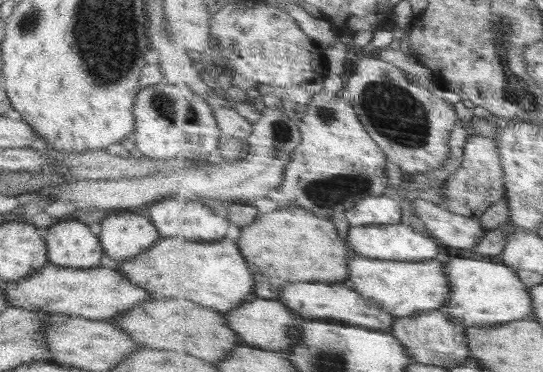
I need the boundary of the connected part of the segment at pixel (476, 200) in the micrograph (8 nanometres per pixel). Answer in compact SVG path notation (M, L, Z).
M482 134L469 135L462 166L450 176L444 188L440 189L445 193L445 203L440 205L466 217L480 218L492 207L492 203L498 203L507 197L505 179L505 165L497 142Z

